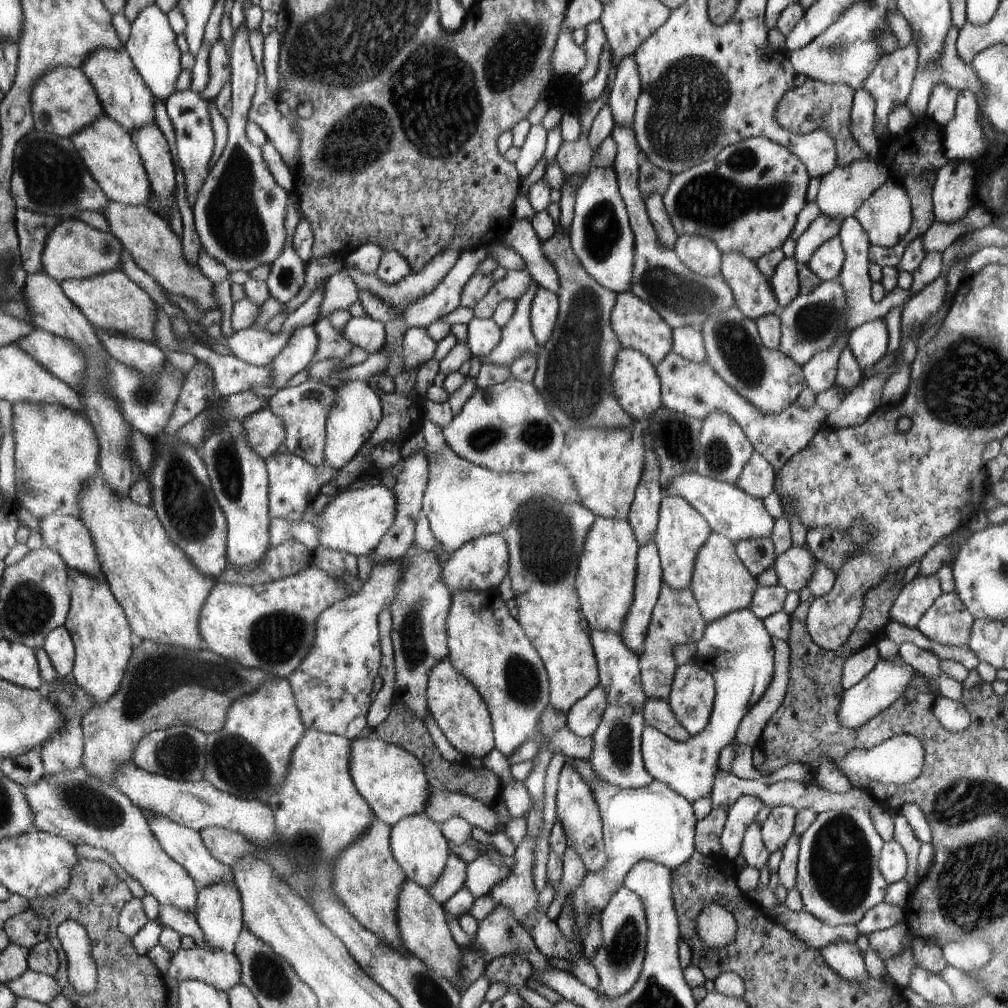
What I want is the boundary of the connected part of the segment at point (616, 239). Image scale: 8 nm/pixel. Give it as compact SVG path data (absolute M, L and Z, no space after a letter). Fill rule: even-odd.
M591 168L586 181L575 193L573 214L568 240L582 268L616 295L630 292L634 276L634 234L613 169Z

